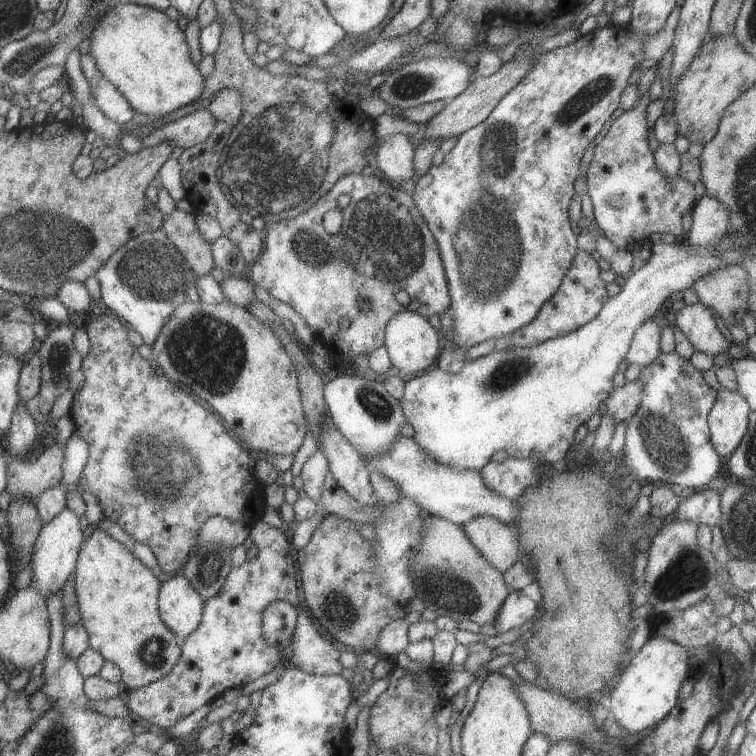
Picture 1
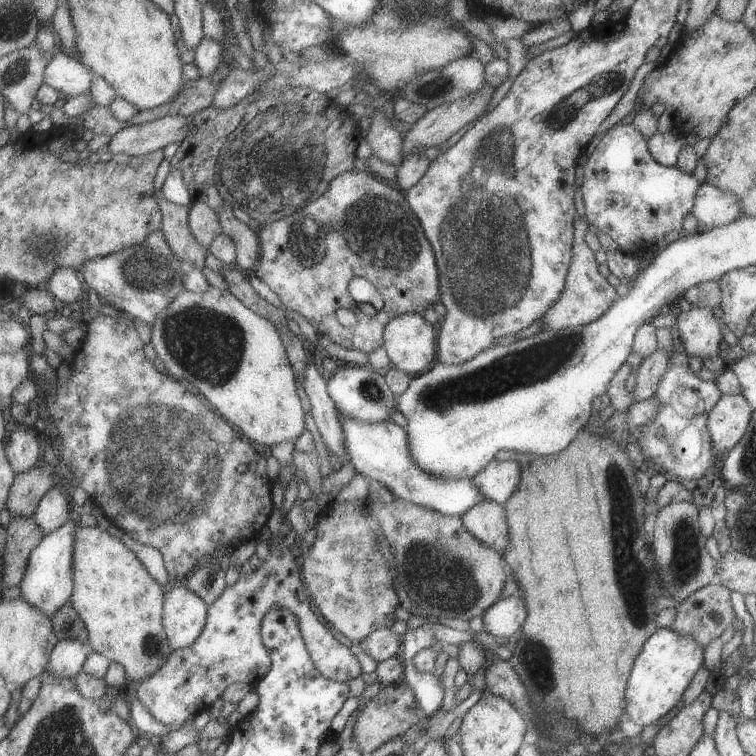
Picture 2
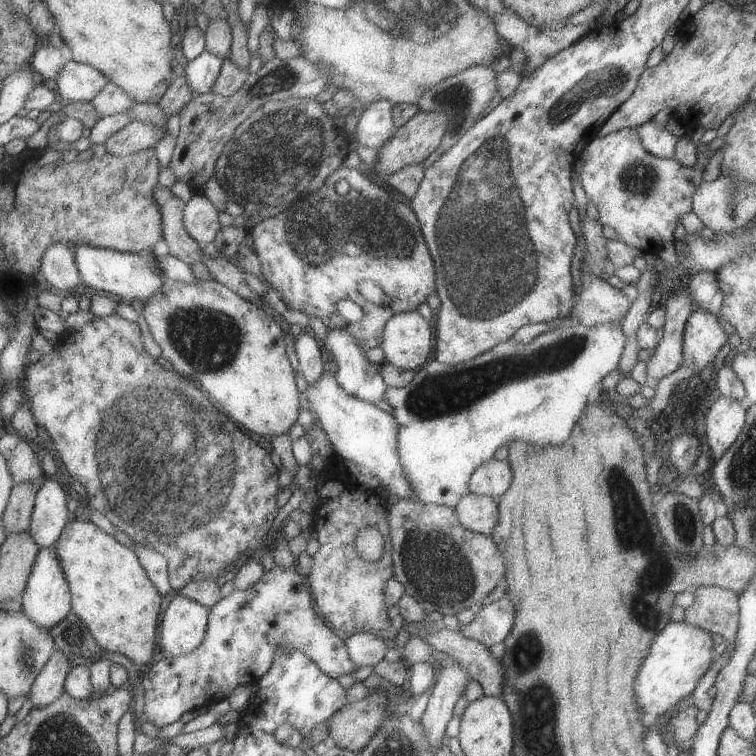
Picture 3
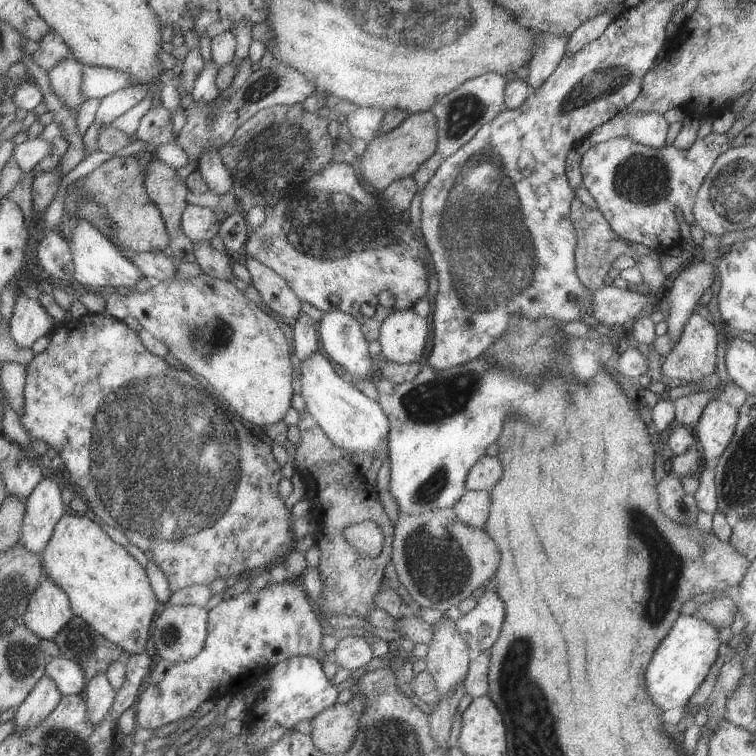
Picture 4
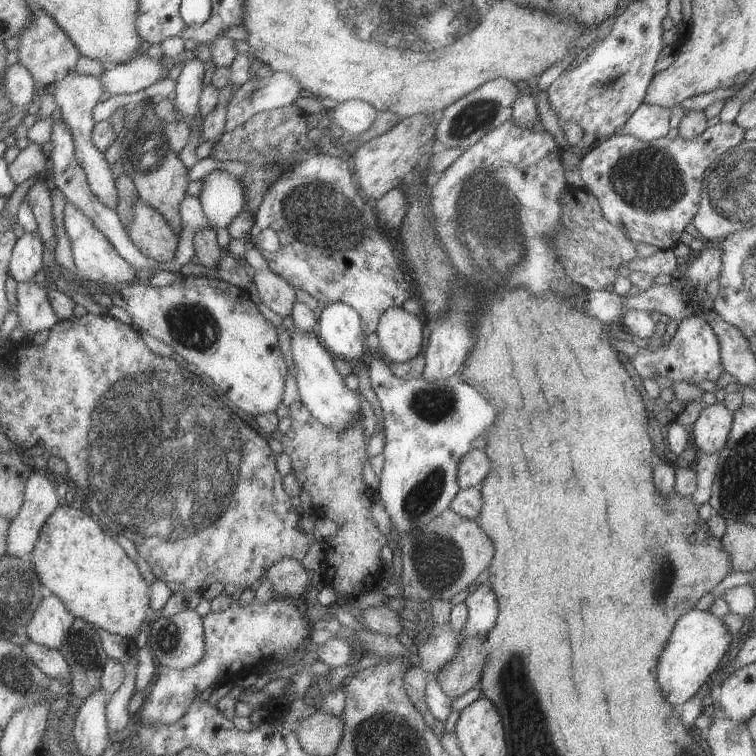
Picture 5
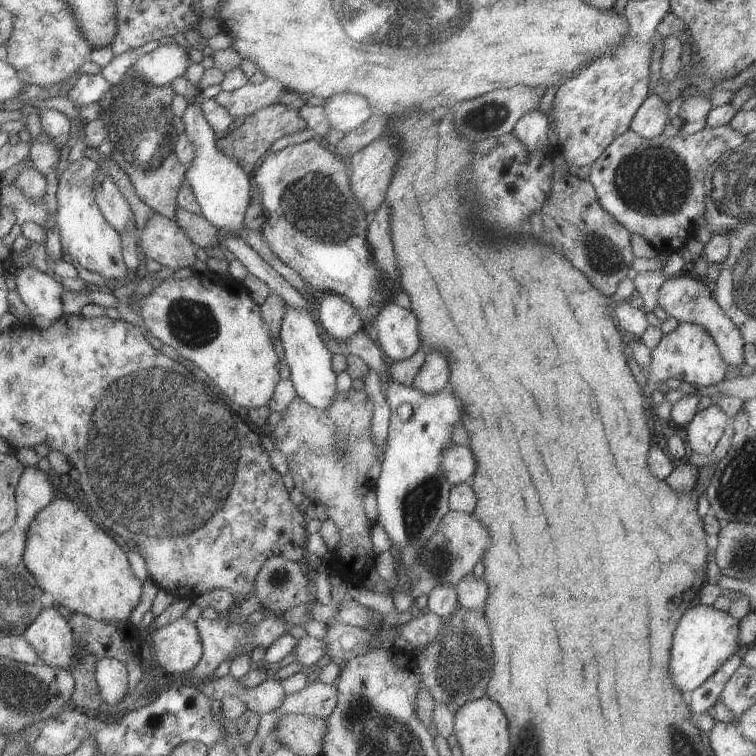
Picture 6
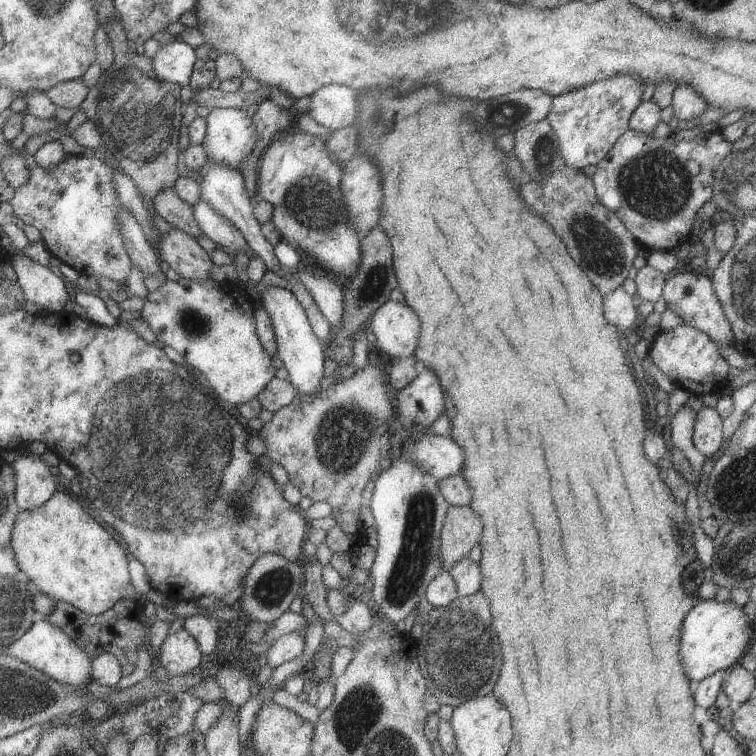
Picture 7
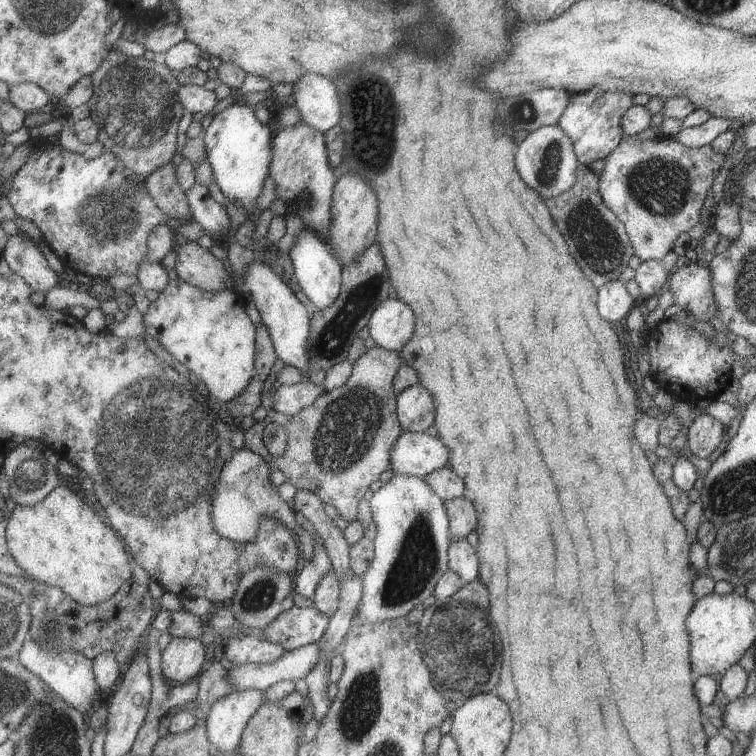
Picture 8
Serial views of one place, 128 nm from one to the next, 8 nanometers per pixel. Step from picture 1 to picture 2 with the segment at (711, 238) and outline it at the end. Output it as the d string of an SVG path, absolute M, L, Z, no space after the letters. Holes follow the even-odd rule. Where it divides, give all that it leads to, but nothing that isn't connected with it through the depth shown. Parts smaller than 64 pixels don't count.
M705 182L696 192L691 214L695 216L698 226L706 226L710 230L738 220L744 212L736 194Z

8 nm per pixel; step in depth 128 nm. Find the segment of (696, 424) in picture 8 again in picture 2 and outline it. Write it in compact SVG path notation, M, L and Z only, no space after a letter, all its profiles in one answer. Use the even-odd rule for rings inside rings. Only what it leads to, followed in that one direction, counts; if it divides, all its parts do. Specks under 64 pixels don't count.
M722 395L708 416L708 428L716 454L728 452L742 440L753 408L740 395Z

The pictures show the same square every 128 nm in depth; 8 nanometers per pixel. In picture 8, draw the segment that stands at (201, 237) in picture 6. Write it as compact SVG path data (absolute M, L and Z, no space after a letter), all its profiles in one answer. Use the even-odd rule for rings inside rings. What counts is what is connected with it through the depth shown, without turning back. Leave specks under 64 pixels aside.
M173 160L158 168L150 176L143 180L152 200L160 206L162 212L166 212L170 219L192 222L193 216L190 210L186 191L178 184L177 168Z

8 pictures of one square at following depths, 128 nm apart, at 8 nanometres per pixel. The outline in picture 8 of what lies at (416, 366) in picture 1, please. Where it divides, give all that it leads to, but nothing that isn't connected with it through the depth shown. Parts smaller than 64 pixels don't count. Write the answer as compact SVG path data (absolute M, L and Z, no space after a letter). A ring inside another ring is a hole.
M388 298L378 304L369 320L369 335L378 347L401 352L414 336L416 316L402 300Z

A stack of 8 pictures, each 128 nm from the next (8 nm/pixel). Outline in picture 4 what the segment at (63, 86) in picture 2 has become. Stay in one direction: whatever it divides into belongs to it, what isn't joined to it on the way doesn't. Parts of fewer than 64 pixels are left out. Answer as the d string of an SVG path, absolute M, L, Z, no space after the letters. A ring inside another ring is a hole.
M84 65L81 71L81 94L88 99L101 100L131 85L130 78L115 69Z

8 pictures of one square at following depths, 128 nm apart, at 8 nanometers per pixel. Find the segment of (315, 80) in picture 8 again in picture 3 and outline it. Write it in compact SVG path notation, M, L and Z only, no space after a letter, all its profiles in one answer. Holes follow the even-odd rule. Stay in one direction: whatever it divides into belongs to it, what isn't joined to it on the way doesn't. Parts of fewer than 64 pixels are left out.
M388 100L370 103L358 122L356 142L378 151L396 133L393 120L394 104Z

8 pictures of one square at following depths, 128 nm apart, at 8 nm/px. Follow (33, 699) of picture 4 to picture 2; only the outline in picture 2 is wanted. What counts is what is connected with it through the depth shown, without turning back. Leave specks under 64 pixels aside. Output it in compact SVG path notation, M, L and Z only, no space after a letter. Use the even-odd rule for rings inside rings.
M80 640L57 641L46 666L46 672L64 680L74 677L83 670L84 663L91 649L82 646Z

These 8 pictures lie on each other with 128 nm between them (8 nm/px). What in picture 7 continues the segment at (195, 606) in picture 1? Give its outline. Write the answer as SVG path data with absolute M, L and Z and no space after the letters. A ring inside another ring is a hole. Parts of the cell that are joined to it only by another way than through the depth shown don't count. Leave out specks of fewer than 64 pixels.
M184 628L169 634L160 648L159 673L165 678L190 674L202 662L200 645Z

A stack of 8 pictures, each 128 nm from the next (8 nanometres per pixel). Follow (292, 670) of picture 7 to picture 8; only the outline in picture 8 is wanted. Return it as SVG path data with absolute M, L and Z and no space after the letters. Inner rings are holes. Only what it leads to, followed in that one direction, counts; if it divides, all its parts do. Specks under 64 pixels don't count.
M314 544L314 558L299 567L294 577L294 593L301 594L304 598L314 596L316 586L322 576L326 576L332 568L326 548L320 544Z

